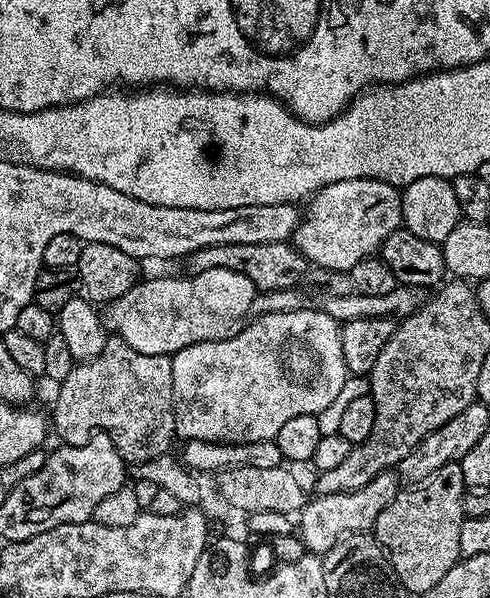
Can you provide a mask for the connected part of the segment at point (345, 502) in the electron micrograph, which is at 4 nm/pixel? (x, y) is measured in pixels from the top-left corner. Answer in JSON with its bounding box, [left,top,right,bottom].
[299,472,399,555]

